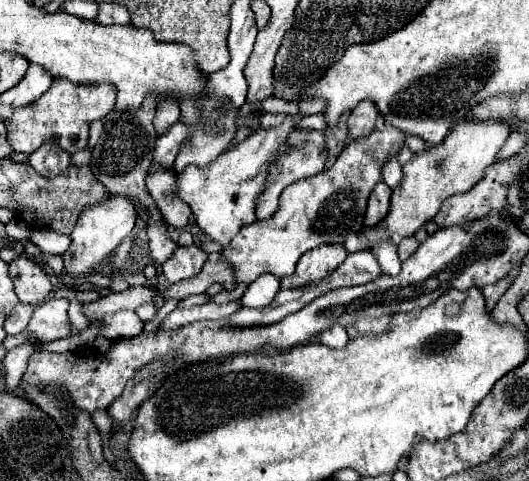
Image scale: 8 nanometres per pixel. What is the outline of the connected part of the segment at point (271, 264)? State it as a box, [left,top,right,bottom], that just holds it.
[220,116,406,286]

